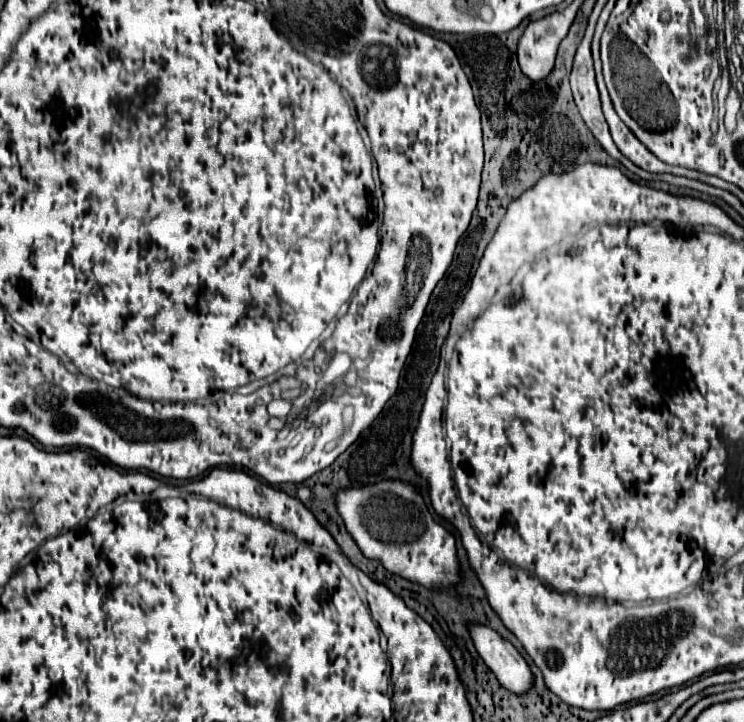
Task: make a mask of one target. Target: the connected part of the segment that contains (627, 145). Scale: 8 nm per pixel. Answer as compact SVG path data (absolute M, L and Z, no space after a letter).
M596 59L596 81L598 81L600 97L602 97L602 111L604 111L604 117L606 117L608 125L610 125L612 139L614 139L614 143L618 145L618 149L620 149L632 163L636 163L638 167L642 167L642 169L646 169L646 171L684 175L684 177L690 177L690 179L704 181L704 183L708 183L708 185L720 187L720 183L722 183L720 177L706 175L706 173L700 173L700 171L690 171L690 169L678 167L678 165L668 165L668 163L660 161L656 155L652 155L652 153L636 139L636 135L622 123L622 119L620 119L620 117L616 115L616 111L614 111L614 105L612 105L612 101L610 101L610 95L608 95L606 85L604 85L604 79L602 79L602 67L600 67L600 61L598 61L598 59Z

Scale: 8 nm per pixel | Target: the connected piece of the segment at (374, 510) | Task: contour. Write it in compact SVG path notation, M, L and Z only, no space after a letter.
M382 481L370 487L342 489L336 495L346 529L368 559L378 559L390 573L426 587L450 587L460 581L456 539L436 523L424 499L404 481Z

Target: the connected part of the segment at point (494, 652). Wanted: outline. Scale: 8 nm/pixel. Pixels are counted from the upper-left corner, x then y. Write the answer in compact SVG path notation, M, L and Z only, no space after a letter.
M468 623L468 631L478 655L484 659L502 687L512 693L524 693L530 689L530 667L510 641L480 623Z

